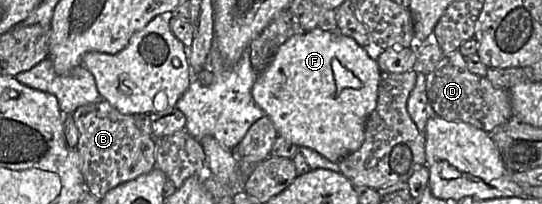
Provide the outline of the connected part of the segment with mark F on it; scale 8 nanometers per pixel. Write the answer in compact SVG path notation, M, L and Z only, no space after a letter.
M316 29L295 35L279 47L271 63L258 75L252 88L252 97L269 116L278 135L338 163L357 151L364 142L366 122L377 105L381 74L370 49L367 51L354 39L337 30Z

